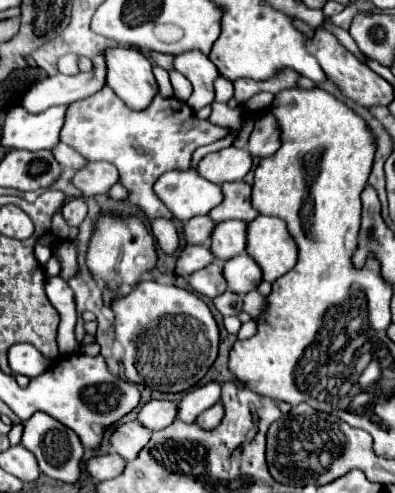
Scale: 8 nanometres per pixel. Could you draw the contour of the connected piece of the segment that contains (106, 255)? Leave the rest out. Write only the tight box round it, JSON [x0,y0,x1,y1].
[87,218,157,288]

